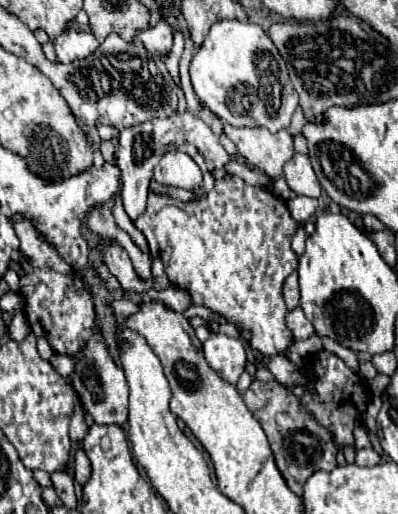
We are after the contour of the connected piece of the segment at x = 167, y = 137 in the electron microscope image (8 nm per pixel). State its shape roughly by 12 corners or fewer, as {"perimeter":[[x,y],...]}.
{"perimeter":[[189,110],[119,132],[121,200],[147,206],[155,164],[171,150],[199,168],[229,160],[219,136]]}

